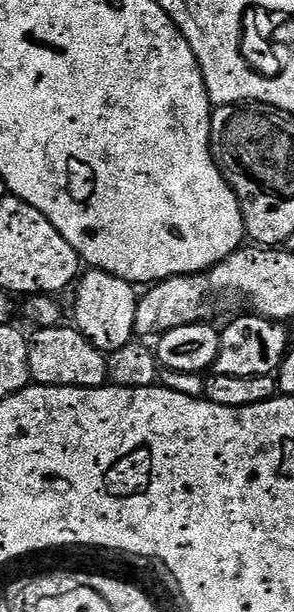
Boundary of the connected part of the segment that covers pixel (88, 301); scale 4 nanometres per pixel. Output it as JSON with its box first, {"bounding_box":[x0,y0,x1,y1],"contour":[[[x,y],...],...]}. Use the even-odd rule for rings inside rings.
{"bounding_box":[73,268,140,352],"contour":[[[91,268],[78,279],[74,290],[75,319],[73,319],[73,325],[98,350],[110,352],[117,348],[125,348],[125,344],[132,342],[136,337],[135,321],[140,300],[140,295],[135,294],[136,287],[132,283],[121,280],[104,270]]]}

